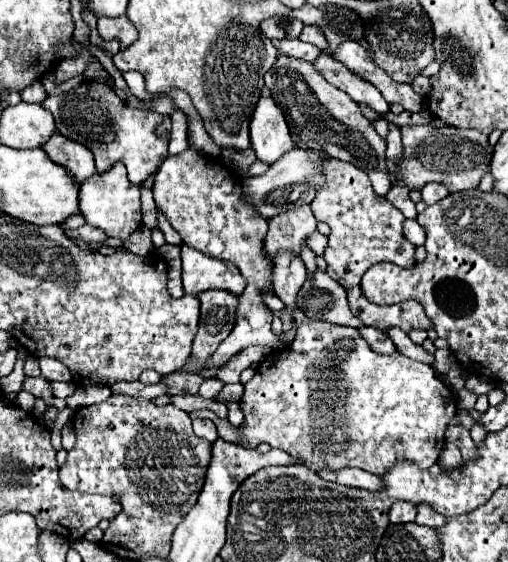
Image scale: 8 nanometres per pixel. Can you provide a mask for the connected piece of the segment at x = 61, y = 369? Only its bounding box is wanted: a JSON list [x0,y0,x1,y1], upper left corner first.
[39,358,71,382]

